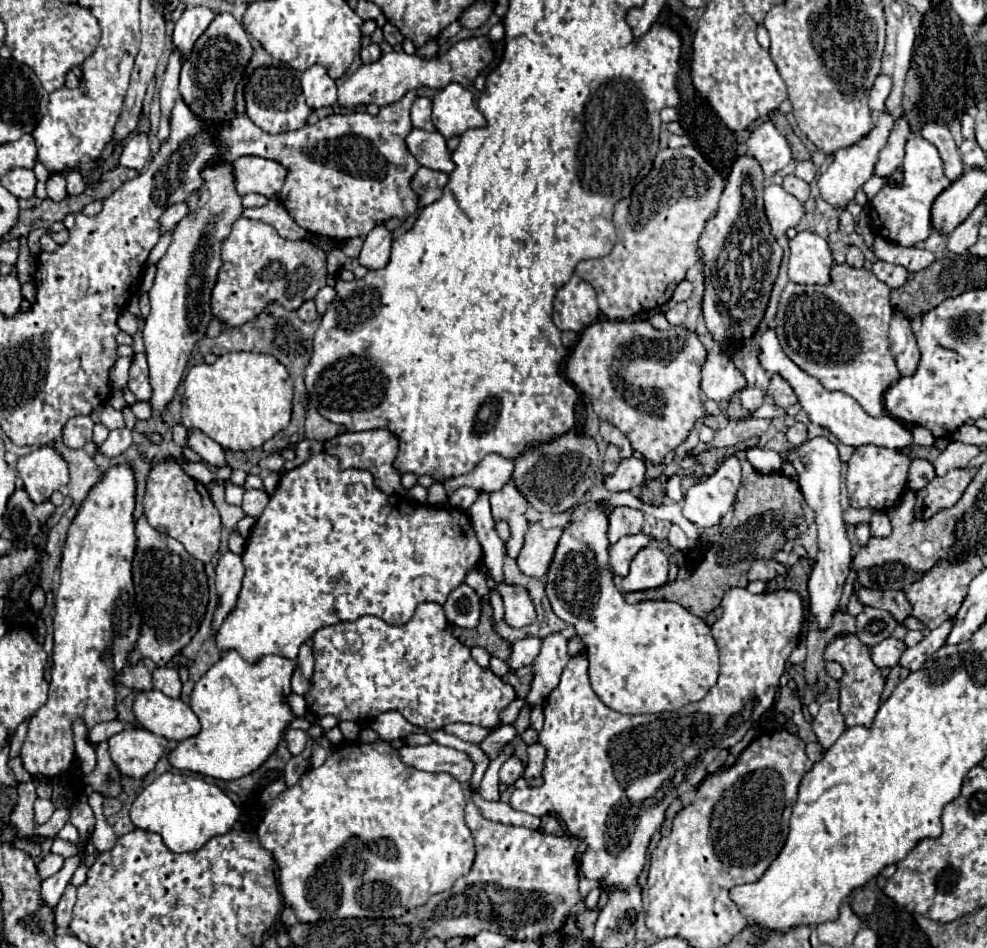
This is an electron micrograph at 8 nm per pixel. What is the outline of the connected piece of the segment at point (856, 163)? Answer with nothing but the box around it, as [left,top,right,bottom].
[817,112,895,208]

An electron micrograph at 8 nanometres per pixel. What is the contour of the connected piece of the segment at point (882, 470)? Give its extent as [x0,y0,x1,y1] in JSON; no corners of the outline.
[847,446,911,512]

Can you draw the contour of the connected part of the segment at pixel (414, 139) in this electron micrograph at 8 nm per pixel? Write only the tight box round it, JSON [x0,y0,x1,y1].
[405,128,455,174]

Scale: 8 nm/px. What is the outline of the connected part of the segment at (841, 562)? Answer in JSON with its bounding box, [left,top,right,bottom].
[787,436,851,630]

